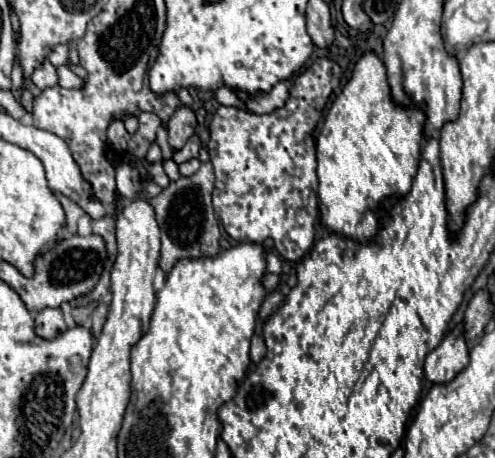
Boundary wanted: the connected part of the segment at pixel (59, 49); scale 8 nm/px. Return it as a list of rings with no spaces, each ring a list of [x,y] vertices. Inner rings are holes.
[[[56,45],[50,53],[48,53],[48,57],[46,57],[52,65],[64,65],[66,63],[66,59],[68,59],[68,47],[66,45]]]

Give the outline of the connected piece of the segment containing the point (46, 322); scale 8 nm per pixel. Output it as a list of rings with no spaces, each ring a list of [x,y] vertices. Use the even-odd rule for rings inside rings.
[[[44,309],[36,315],[36,333],[42,339],[54,339],[56,335],[64,333],[68,327],[64,323],[60,309]]]

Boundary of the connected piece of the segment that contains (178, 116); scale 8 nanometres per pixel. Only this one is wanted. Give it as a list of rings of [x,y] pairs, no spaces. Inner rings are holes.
[[[178,107],[176,113],[168,121],[168,143],[170,143],[170,147],[174,151],[180,151],[180,147],[184,147],[184,143],[194,135],[194,127],[196,127],[194,111],[186,109],[186,107]]]

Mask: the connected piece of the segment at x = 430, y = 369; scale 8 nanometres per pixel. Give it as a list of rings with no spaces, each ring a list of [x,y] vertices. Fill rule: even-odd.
[[[462,325],[444,337],[444,341],[426,357],[424,377],[430,383],[448,383],[468,365],[468,349],[462,335]]]

